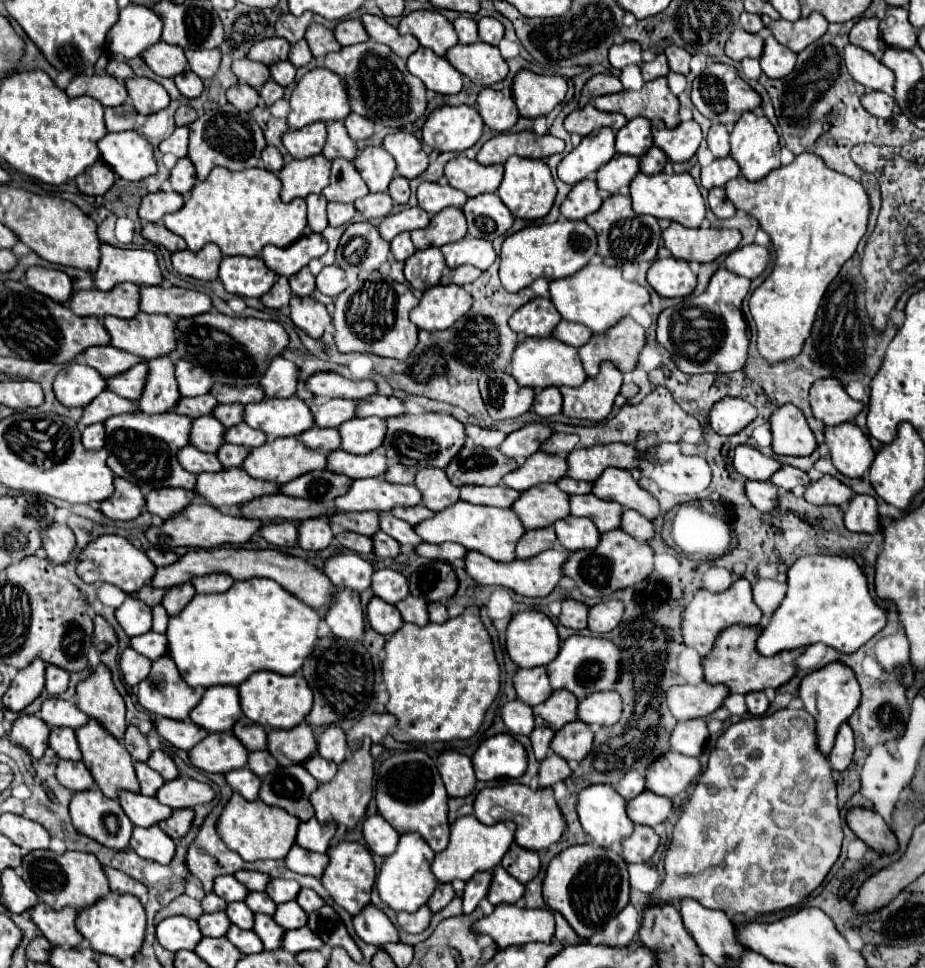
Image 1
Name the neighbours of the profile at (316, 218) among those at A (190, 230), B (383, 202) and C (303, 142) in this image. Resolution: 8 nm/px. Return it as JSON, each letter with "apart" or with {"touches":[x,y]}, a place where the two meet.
{"A":{"touches":[306,211]},"B":"apart","C":"apart"}

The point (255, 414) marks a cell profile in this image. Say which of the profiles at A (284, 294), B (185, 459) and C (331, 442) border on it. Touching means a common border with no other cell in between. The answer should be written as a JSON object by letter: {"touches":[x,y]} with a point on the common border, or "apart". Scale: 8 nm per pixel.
{"A":"apart","B":"apart","C":{"touches":[305,430]}}

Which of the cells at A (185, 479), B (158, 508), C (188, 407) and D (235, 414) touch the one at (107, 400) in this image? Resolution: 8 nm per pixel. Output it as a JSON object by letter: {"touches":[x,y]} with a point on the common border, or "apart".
{"A":{"touches":[121,414]},"B":"apart","C":"apart","D":"apart"}

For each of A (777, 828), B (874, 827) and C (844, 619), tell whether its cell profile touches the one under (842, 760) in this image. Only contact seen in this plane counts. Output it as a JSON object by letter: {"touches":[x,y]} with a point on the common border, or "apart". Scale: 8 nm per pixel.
{"A":{"touches":[829,762]},"B":"apart","C":"apart"}

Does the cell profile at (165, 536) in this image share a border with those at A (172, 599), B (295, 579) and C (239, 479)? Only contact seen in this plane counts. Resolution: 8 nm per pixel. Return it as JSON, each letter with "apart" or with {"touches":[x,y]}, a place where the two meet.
{"A":"apart","B":{"touches":[216,547]},"C":{"touches":[214,506]}}

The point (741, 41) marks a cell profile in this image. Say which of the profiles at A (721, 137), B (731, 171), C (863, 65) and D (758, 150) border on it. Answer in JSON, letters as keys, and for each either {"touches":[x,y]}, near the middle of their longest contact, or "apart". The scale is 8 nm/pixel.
{"A":"apart","B":"apart","C":"apart","D":"apart"}

